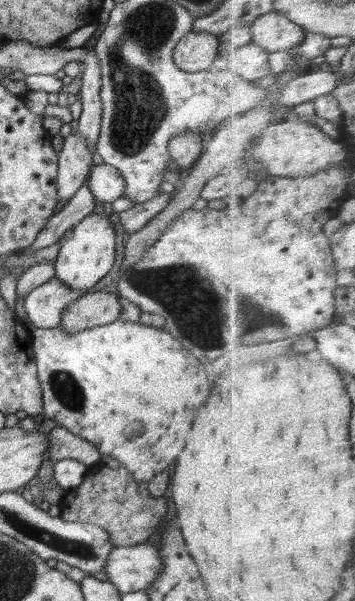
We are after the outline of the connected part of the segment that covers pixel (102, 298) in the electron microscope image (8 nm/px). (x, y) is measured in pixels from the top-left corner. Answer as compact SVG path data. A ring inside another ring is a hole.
M106 291L85 292L64 310L59 325L66 332L77 332L115 322L121 314L119 297Z

